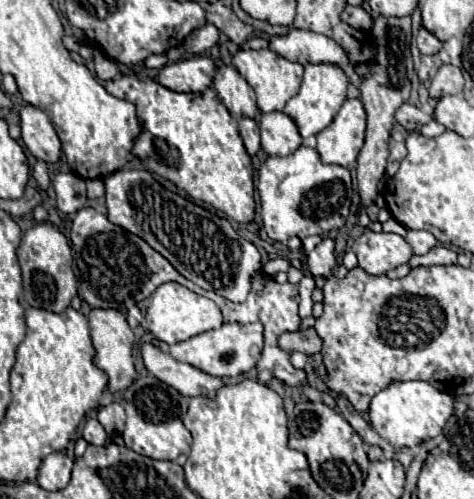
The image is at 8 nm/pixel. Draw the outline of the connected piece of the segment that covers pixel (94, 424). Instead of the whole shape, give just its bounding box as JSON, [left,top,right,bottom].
[81,419,107,445]

